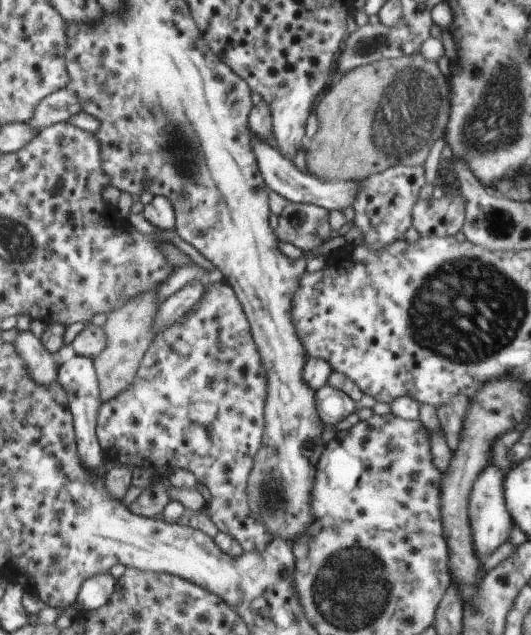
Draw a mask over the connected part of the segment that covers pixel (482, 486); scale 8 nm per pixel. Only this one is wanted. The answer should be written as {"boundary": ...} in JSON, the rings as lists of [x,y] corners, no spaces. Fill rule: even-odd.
{"boundary":[[[494,463],[478,477],[474,483],[473,492],[470,493],[470,526],[473,527],[474,551],[478,555],[489,556],[503,543],[508,542],[510,529],[514,525],[512,514],[506,509],[506,499],[504,494],[505,471],[501,470]]]}

